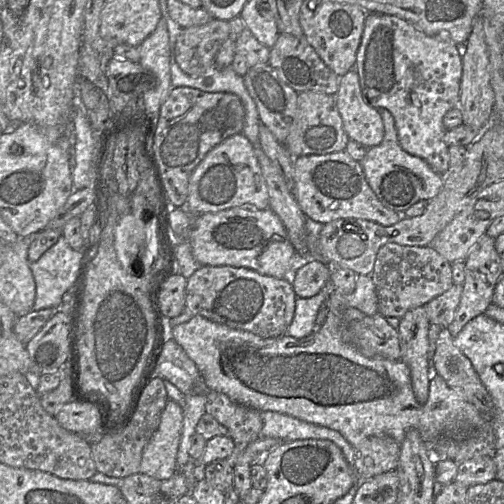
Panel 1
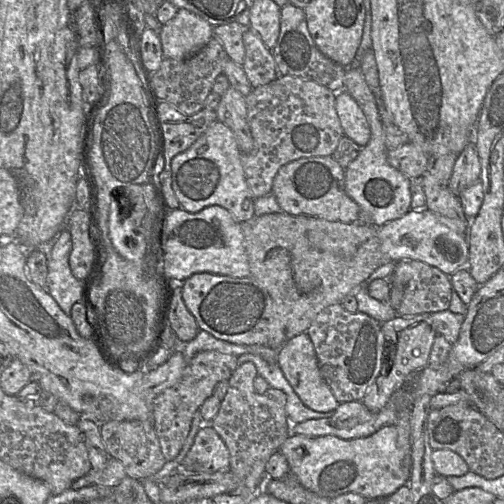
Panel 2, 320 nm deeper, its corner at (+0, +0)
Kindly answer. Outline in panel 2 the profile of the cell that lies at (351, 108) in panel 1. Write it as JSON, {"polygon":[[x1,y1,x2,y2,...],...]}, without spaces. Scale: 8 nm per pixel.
{"polygon":[[341,90,335,107,344,135,360,147,366,146,370,139,370,126,355,99,346,90]]}

